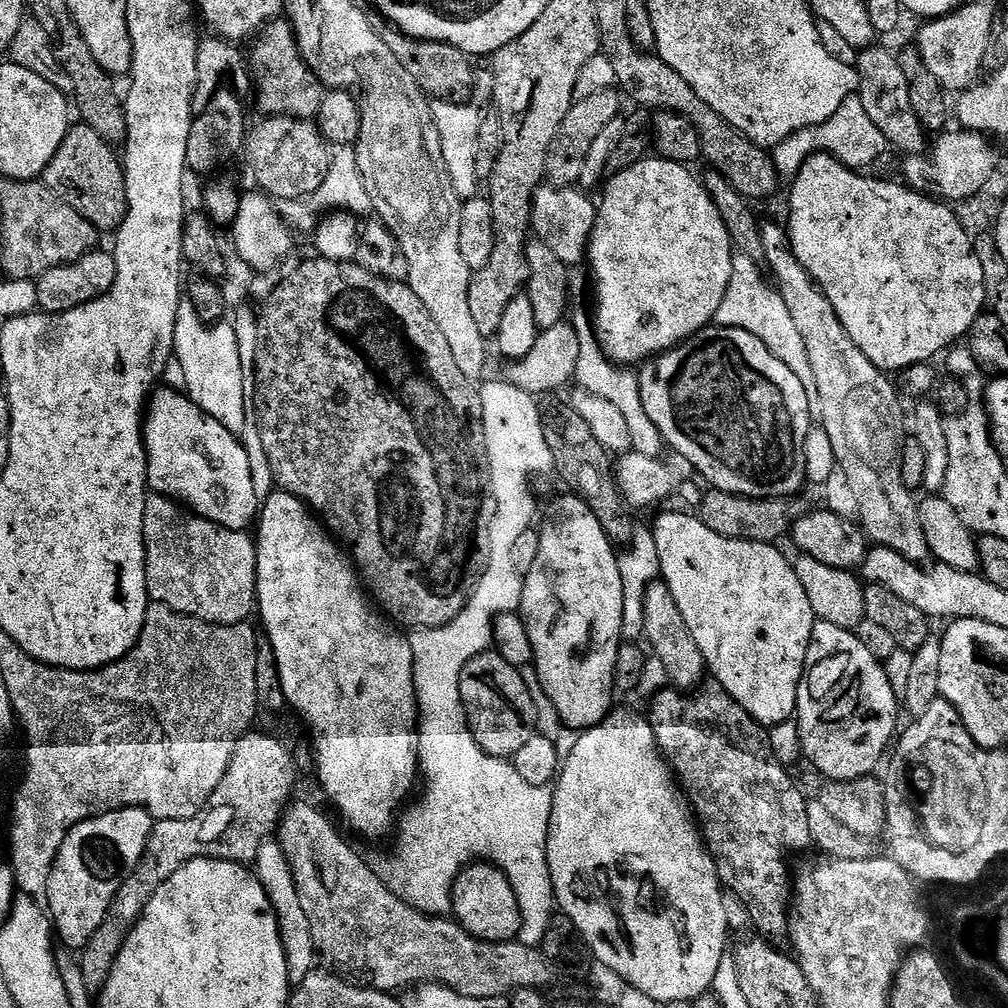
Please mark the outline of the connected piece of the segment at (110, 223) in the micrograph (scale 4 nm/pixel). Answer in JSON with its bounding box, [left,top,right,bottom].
[42,122,128,233]

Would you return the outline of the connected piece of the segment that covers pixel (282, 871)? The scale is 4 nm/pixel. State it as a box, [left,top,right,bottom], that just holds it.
[254,838,318,986]

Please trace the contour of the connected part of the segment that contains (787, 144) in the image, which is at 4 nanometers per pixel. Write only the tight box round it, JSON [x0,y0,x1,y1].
[770,95,889,178]

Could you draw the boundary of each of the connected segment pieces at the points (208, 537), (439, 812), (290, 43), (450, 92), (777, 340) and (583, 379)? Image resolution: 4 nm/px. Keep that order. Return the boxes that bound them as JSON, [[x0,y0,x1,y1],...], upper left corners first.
[[144,494,256,624],[374,378,557,946],[251,18,326,120],[371,14,476,104],[715,252,819,409],[570,312,665,456]]

